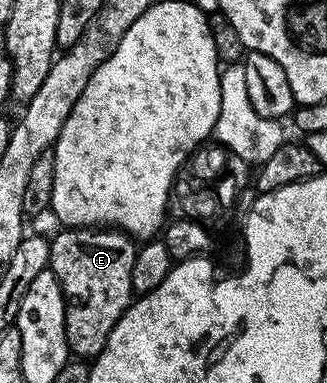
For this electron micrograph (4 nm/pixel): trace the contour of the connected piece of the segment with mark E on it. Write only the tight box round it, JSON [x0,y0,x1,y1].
[50,227,137,361]

